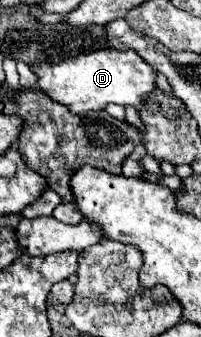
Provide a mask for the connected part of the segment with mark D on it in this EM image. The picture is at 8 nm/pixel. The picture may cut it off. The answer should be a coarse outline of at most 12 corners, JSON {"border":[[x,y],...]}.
{"border":[[96,50],[34,62],[36,90],[72,114],[140,108],[156,72],[136,54]]}

